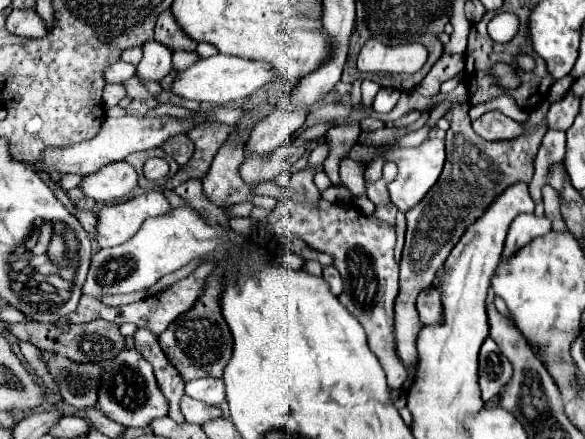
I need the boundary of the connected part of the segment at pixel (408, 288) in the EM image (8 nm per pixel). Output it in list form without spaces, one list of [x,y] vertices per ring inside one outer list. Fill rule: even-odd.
[[[454,104],[448,110],[450,130],[446,132],[446,164],[440,180],[430,188],[430,192],[416,204],[416,208],[406,212],[408,230],[406,244],[400,262],[400,294],[396,298],[396,350],[406,368],[410,370],[412,362],[416,362],[416,336],[422,328],[418,312],[416,312],[416,296],[430,288],[436,270],[444,266],[448,254],[458,244],[466,228],[476,222],[490,204],[512,184],[530,182],[534,174],[534,158],[542,140],[506,140],[506,142],[486,142],[478,134],[474,134],[468,106]]]

